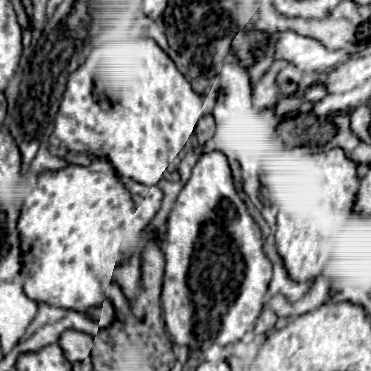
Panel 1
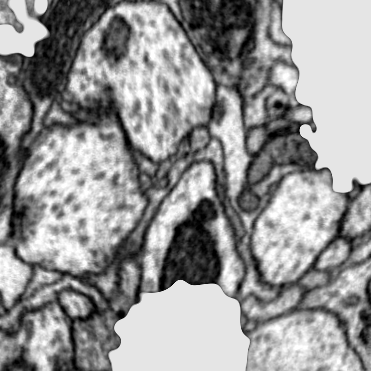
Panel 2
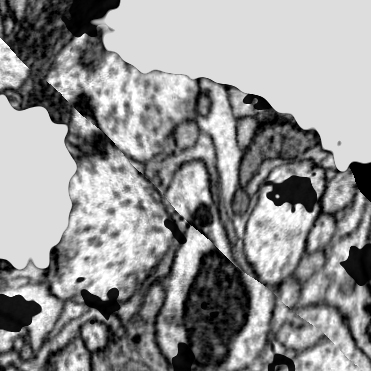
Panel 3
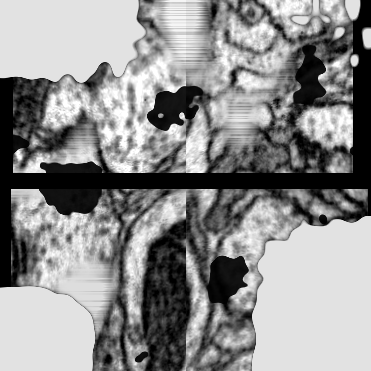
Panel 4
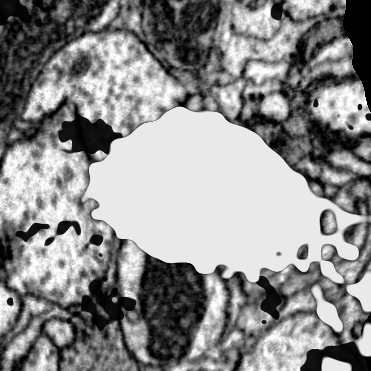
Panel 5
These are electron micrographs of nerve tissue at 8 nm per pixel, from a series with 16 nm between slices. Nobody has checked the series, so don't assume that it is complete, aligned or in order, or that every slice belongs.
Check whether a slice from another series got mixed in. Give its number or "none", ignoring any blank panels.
none

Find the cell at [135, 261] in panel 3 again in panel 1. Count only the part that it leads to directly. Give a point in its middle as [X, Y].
[79, 234]

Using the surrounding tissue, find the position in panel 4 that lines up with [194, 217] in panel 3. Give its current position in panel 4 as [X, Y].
[170, 233]

